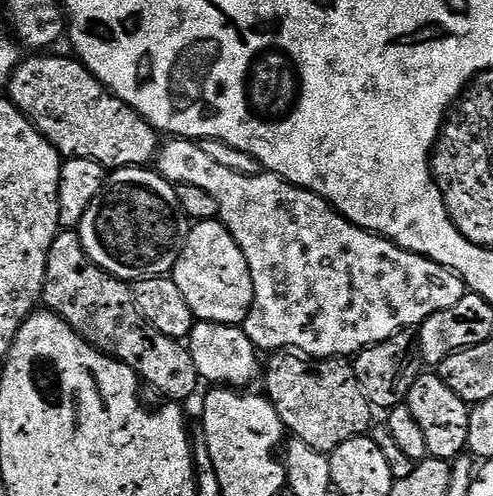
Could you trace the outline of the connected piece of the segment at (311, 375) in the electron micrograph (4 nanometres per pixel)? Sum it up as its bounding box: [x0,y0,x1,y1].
[264,353,371,453]

